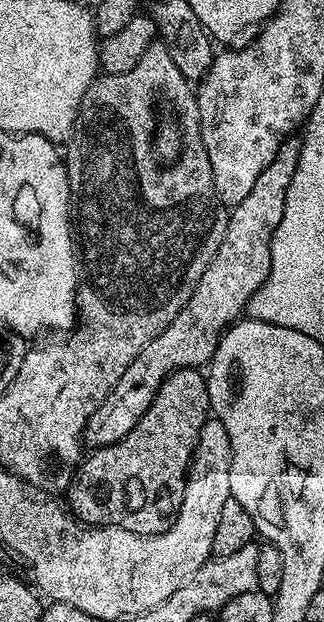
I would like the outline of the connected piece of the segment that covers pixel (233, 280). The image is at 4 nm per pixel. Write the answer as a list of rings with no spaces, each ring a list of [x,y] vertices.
[[[297,139],[285,140],[274,161],[267,166],[264,174],[260,174],[260,178],[256,178],[244,202],[229,209],[226,236],[220,242],[208,270],[200,274],[200,282],[196,282],[196,290],[192,290],[180,314],[176,314],[166,329],[156,334],[156,338],[152,338],[152,342],[148,342],[148,346],[132,358],[128,370],[120,374],[116,386],[112,386],[104,402],[92,410],[92,418],[88,418],[82,431],[82,442],[87,449],[112,446],[125,438],[136,422],[144,418],[166,377],[181,368],[201,369],[209,365],[216,346],[222,341],[223,332],[246,312],[246,303],[270,273],[270,240],[284,214],[288,186],[298,165],[298,145]]]

